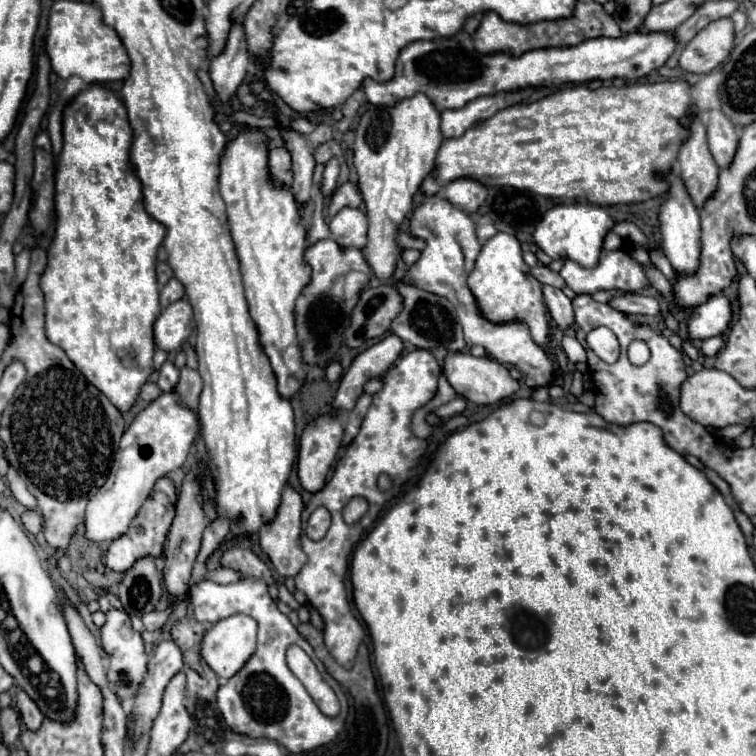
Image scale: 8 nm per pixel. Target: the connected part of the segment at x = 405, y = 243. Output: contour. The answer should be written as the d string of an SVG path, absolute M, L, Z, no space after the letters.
M400 231L400 233L398 233L396 243L398 243L400 249L422 249L422 247L424 247L424 243L422 243L420 239L410 237L406 231Z

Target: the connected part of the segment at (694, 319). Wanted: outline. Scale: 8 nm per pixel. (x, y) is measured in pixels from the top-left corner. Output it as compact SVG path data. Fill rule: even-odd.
M714 295L706 303L694 307L688 325L688 337L692 341L704 341L708 337L722 335L728 329L730 317L730 301L724 295Z

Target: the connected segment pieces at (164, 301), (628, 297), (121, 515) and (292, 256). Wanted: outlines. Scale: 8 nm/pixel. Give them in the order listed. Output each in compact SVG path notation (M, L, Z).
M170 279L170 281L164 285L162 293L160 293L160 305L166 307L166 305L170 305L170 303L182 299L182 297L184 297L184 287L180 285L178 279Z
M624 293L620 297L612 297L608 303L626 315L660 315L660 301L654 297Z
M174 391L162 393L146 409L142 409L122 435L120 449L106 483L86 507L86 537L94 543L112 543L114 539L122 537L128 531L134 515L138 515L142 503L148 499L154 483L166 473L184 465L198 431L198 417L190 409L180 407L178 395Z
M242 131L228 141L220 161L220 195L228 211L250 315L258 325L260 343L270 357L280 393L292 397L306 377L294 331L294 301L310 281L310 267L304 261L306 229L290 187L276 185L270 177L264 133Z

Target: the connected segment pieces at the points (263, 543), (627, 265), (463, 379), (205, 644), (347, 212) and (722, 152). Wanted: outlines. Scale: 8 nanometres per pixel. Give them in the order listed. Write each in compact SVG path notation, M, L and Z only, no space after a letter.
M286 487L276 519L260 529L260 547L282 577L294 577L306 563L306 553L300 547L302 509L302 497Z
M626 251L600 253L600 263L592 269L584 269L574 261L564 261L560 269L562 279L576 295L594 295L596 291L638 291L648 285L644 269Z
M450 353L446 357L446 361L444 361L442 371L448 377L450 385L454 387L454 391L458 395L466 397L468 401L476 403L476 405L496 405L502 399L512 397L520 389L518 381L510 377L508 369L502 363L498 363L498 361L490 359L490 357L478 359L478 357L472 357L470 353Z
M232 615L208 629L202 639L202 657L212 671L230 679L256 651L258 623L250 615Z
M344 207L338 215L332 217L330 221L330 231L332 231L332 239L342 247L356 247L356 249L364 249L366 241L368 241L368 219L360 209L352 209L352 207Z
M712 109L706 123L706 131L708 131L710 153L714 155L716 165L718 167L730 165L738 147L738 135L736 135L734 125L722 115L722 111Z

